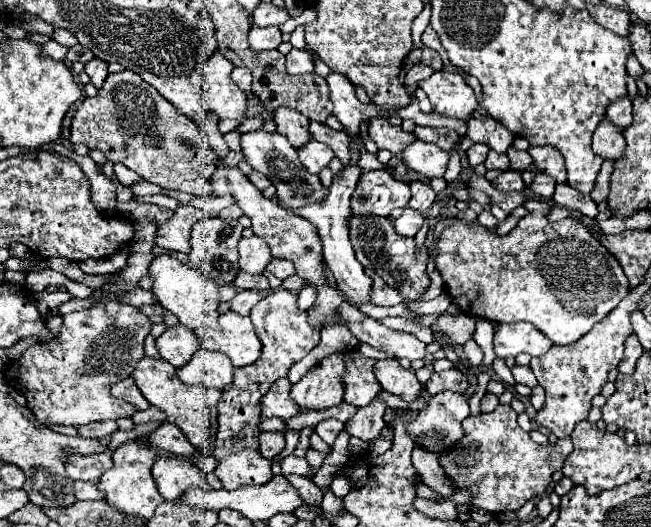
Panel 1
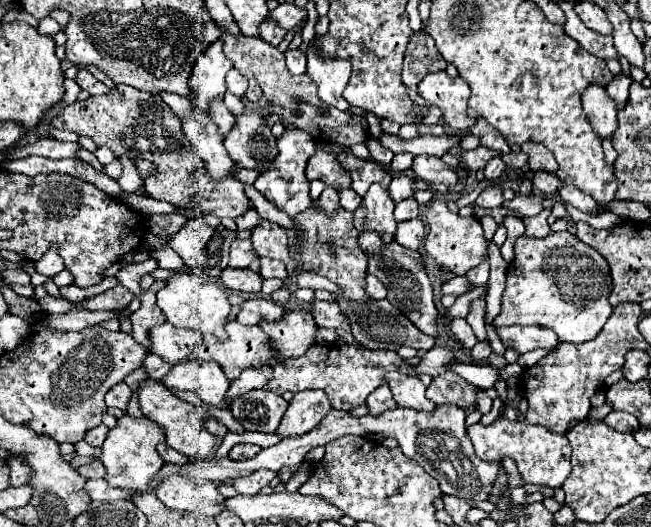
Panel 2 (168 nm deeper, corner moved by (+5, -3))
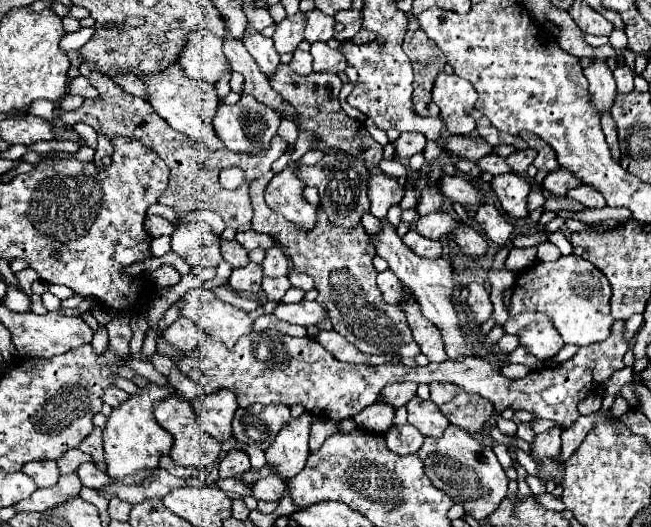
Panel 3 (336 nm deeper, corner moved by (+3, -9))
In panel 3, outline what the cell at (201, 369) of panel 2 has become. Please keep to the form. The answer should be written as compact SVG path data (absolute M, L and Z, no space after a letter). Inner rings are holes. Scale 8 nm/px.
M218 389L216 393L204 395L196 401L192 401L192 407L196 411L200 427L210 433L214 439L224 441L232 437L232 417L238 409L236 397L228 389Z

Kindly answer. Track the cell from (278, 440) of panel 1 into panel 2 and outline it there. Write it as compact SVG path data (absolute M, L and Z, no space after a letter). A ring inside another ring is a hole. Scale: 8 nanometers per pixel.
M240 443L240 445L234 445L228 453L230 459L234 461L242 461L242 459L252 459L256 453L260 451L258 445L250 445L250 443Z

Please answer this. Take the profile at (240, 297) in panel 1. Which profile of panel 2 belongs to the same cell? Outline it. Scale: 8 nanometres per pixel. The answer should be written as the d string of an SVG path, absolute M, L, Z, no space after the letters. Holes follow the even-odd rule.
M250 299L242 305L242 311L238 313L236 321L242 325L258 325L262 321L280 321L286 315L286 311L276 305L274 301L266 299Z

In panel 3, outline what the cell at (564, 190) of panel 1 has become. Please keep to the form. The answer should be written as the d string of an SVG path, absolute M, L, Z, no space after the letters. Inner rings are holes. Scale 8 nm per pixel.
M580 185L580 187L572 189L572 191L568 191L566 197L582 203L586 209L594 209L594 207L604 207L606 205L604 197L598 191L594 191L592 187L588 187L588 185Z

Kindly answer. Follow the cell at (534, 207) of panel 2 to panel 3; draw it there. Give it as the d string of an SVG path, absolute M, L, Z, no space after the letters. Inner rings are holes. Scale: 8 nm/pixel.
M562 197L562 199L548 199L544 203L544 209L546 211L570 210L573 212L581 212L585 210L585 207L573 199Z

